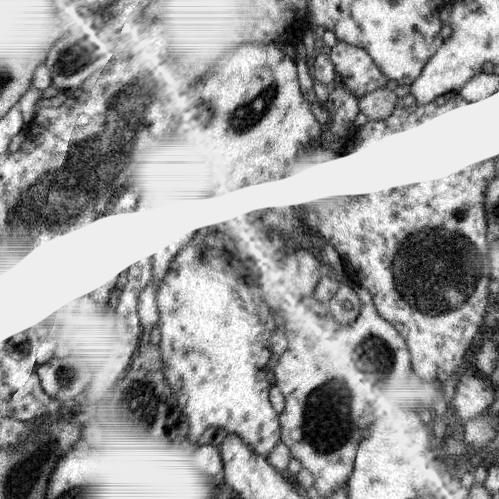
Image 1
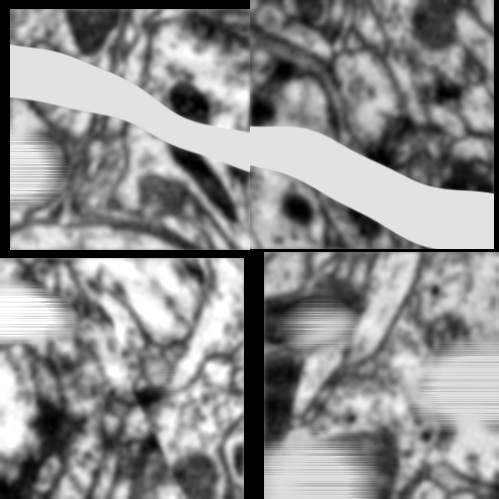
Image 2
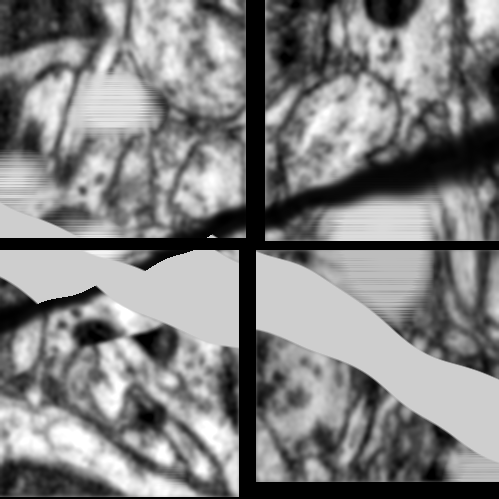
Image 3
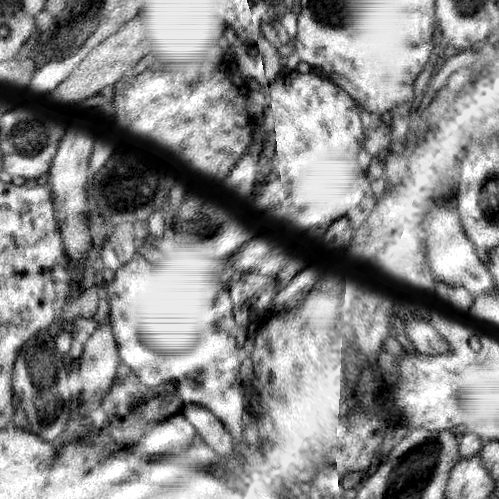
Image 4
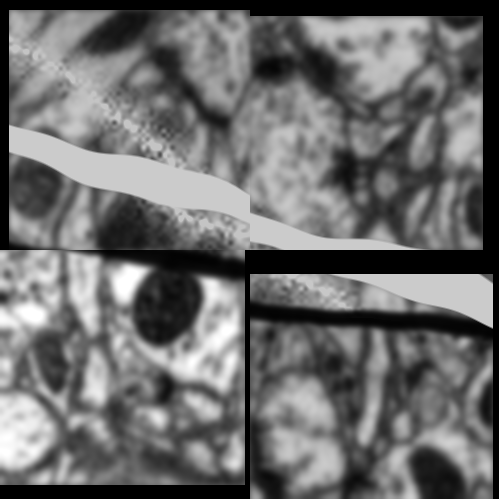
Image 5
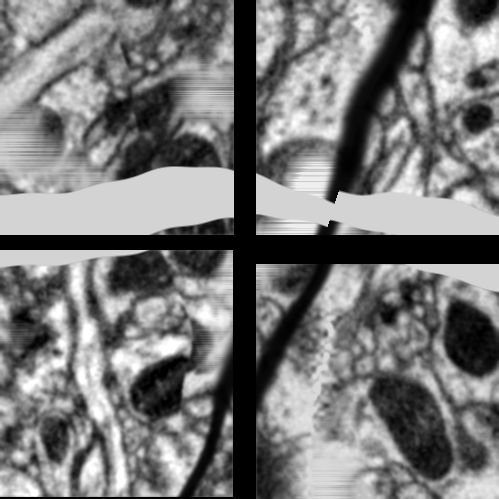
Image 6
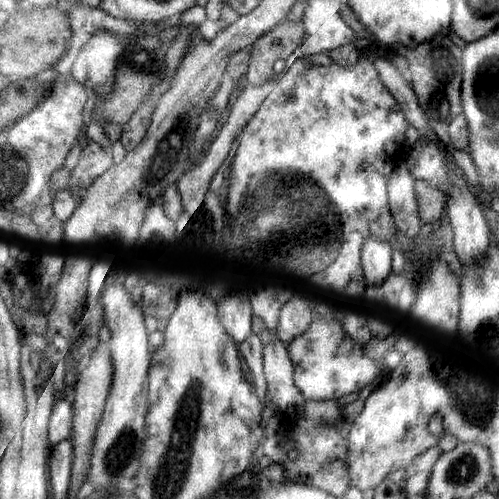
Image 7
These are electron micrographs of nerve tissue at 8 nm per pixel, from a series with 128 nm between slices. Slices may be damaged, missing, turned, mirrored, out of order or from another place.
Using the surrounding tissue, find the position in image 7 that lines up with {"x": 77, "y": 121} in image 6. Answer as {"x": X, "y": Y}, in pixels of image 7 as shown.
{"x": 46, "y": 159}

